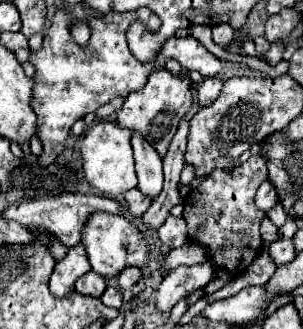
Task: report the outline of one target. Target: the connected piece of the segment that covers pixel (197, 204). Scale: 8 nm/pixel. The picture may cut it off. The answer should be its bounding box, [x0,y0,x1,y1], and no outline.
[182,156,266,278]

